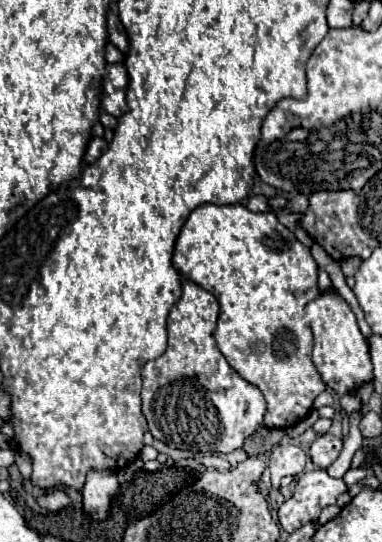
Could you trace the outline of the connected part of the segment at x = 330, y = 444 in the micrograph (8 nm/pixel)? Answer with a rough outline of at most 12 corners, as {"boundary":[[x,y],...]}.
{"boundary":[[325,432],[311,444],[315,466],[327,468],[337,460],[343,440]]}

